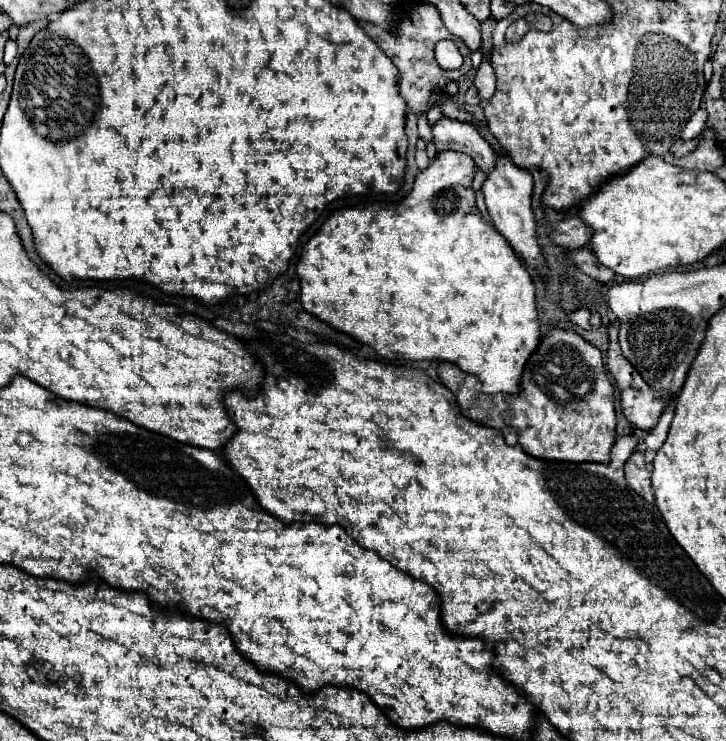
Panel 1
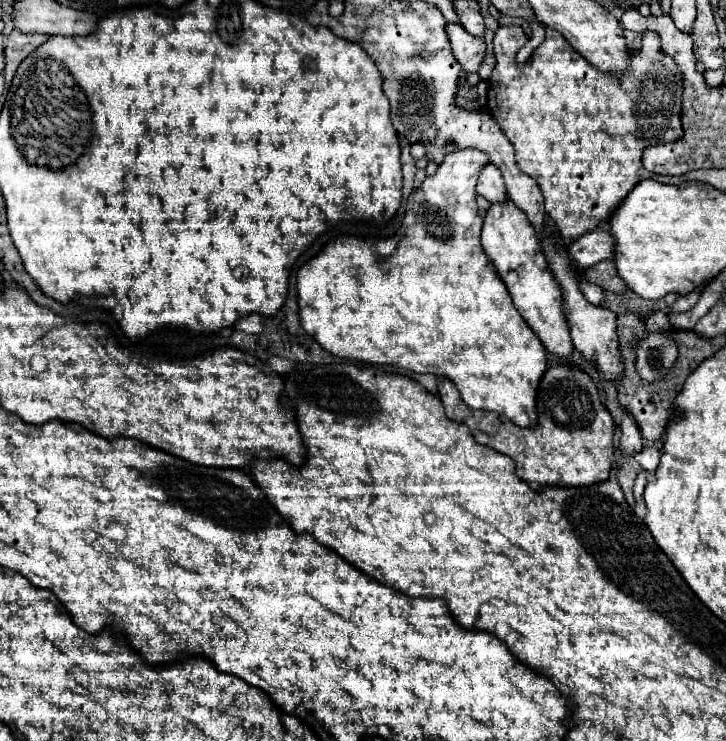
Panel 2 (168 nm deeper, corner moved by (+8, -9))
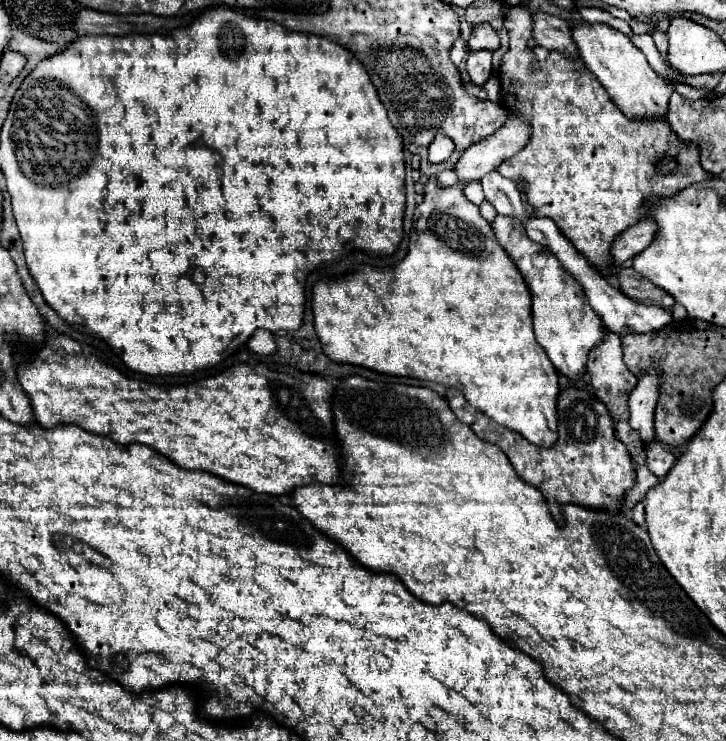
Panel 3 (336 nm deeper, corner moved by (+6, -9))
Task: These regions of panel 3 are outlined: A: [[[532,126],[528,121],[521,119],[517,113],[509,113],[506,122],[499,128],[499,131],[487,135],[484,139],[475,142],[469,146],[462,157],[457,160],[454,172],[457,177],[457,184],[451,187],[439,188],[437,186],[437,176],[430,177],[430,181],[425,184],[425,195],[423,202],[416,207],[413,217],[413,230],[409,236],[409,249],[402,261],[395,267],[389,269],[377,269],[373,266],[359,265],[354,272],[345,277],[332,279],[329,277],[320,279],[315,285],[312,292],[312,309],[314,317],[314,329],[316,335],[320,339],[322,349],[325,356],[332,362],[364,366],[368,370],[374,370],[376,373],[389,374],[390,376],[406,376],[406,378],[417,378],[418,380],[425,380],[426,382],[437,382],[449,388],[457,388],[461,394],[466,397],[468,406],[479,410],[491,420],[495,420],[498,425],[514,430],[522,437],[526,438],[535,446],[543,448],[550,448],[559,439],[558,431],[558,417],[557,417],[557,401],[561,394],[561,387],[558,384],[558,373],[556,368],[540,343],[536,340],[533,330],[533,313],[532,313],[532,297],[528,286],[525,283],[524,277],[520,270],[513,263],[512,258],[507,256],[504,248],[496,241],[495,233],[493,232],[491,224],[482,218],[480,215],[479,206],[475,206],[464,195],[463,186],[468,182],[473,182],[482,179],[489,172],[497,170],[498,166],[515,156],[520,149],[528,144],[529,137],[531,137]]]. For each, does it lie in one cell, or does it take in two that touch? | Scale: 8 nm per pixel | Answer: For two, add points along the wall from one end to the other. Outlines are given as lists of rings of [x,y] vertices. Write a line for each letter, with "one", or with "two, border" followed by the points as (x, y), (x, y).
A: one

